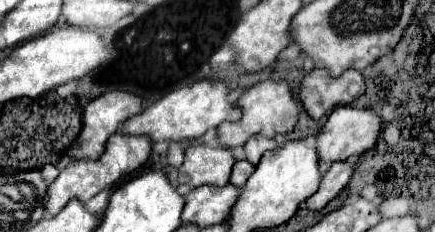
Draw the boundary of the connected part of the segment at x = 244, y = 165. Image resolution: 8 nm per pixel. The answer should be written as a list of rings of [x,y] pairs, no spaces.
[[[237,161],[233,165],[233,173],[231,173],[231,183],[235,183],[237,187],[245,185],[249,175],[255,171],[255,165],[251,165],[249,161]]]

